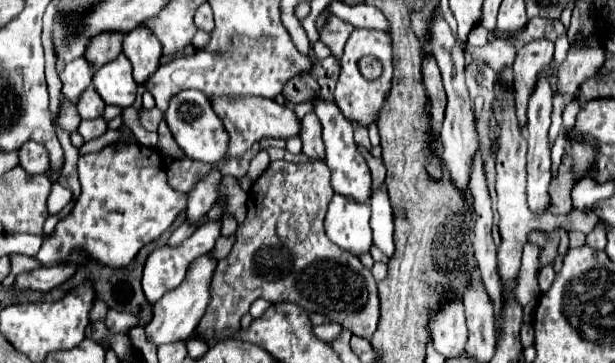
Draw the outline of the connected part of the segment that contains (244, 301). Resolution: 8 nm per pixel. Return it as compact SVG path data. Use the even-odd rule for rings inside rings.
M271 161L263 175L251 185L247 199L247 219L237 229L237 241L231 253L217 263L213 273L213 299L209 303L209 311L203 315L197 329L205 333L205 339L217 337L227 339L239 329L239 319L249 311L251 303L259 297L269 303L297 303L307 311L323 315L327 321L335 321L353 331L353 335L371 339L379 321L379 299L377 299L377 283L369 269L363 263L341 251L333 245L323 231L323 217L327 213L327 205L333 197L329 191L329 167L323 161L307 161L307 163L289 163L289 161ZM283 213L303 213L303 221L307 221L307 235L303 239L281 239L277 235L277 223Z

